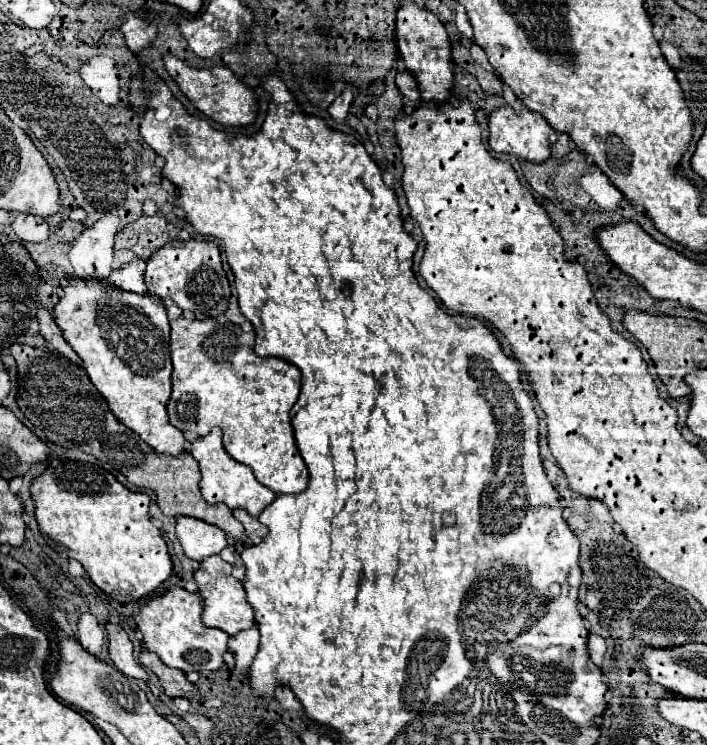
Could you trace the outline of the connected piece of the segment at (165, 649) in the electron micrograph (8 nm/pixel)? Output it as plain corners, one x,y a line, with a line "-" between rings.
178,586
162,594
152,594
136,614
136,626
142,632
142,642
170,668
178,668
182,672
196,670
200,674
218,670
224,664
222,656
228,650
230,636
218,628
206,628
200,620
202,610
202,598

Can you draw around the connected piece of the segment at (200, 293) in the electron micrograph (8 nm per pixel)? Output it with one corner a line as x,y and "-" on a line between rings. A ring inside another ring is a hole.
174,240
168,242
166,246
162,246
162,250
158,250
158,254
154,254
154,258
148,258
146,262
146,286
150,294
156,294
160,298
170,298
174,300
182,310
190,310
196,316
218,316
228,308
228,300
230,300
230,284
226,278
226,272
222,268
220,262
220,250
216,246
216,242
212,240

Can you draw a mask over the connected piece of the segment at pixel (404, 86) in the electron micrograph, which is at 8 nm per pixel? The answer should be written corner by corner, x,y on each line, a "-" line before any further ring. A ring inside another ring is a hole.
406,70
404,72
398,72
398,76
394,80
396,80
396,86
398,86
398,92
404,98
408,98
412,102
418,102
420,100
418,84
416,84
416,80
414,80
414,76
410,72
406,72

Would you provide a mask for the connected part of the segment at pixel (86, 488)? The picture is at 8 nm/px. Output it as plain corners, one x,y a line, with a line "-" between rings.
52,460
46,466
46,470
34,478
30,494
36,504
36,520
40,532
48,536
54,544
68,548
70,552
66,554
78,560
84,566
90,580
114,600
118,602
140,600
150,592
154,592
172,574
172,562
168,556
166,542
160,530
150,522
148,514
150,496
146,492
128,490
108,470
88,462

